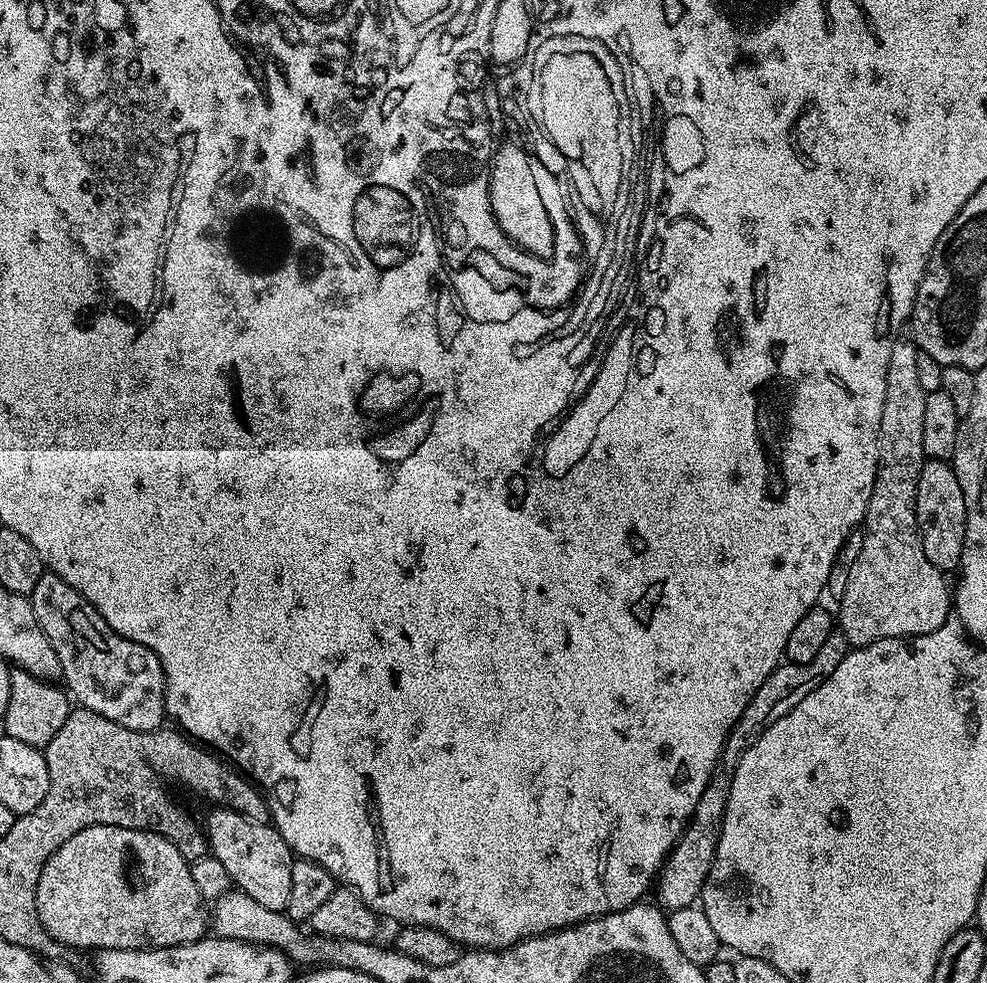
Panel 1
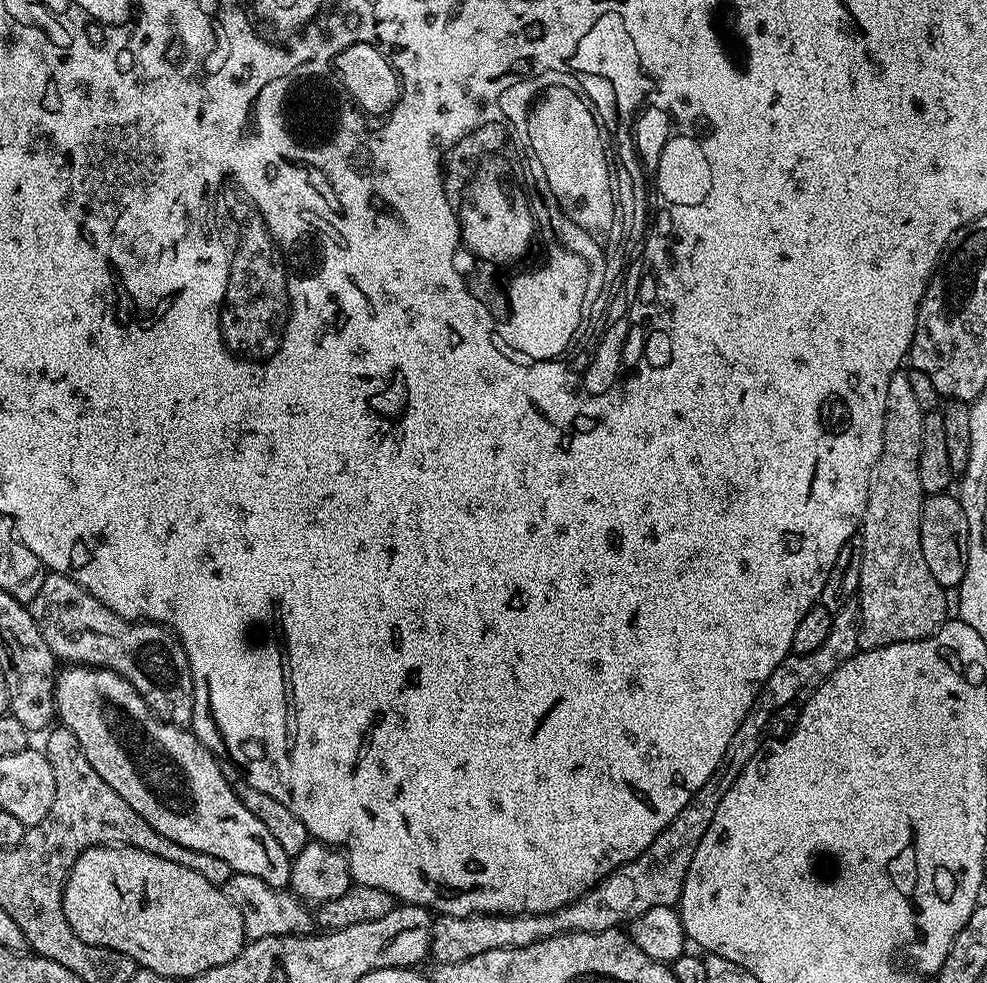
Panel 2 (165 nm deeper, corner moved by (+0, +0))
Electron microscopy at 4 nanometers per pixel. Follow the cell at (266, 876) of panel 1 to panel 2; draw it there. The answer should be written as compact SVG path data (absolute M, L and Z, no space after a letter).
M65 667L56 677L56 716L59 723L70 729L74 738L78 738L78 746L82 750L82 754L86 754L86 760L90 762L90 766L94 766L94 770L98 770L98 778L102 778L102 782L106 782L106 786L110 786L110 790L114 790L114 794L118 794L118 798L122 798L126 802L126 806L130 806L130 810L134 810L142 819L150 822L150 826L156 828L158 833L184 847L189 847L190 850L200 851L202 854L210 854L214 858L222 859L229 864L233 873L241 872L242 874L250 874L254 878L262 878L262 882L266 882L271 888L287 889L289 887L292 879L290 857L286 854L286 850L282 850L282 846L278 846L274 834L270 834L270 830L266 830L266 826L262 826L262 822L258 822L258 818L254 814L250 814L250 810L246 810L246 806L238 798L233 781L230 782L224 777L224 772L220 769L219 762L216 761L219 759L199 738L193 736L187 727L179 724L167 724L159 716L155 716L148 708L148 703L138 694L138 690L134 690L134 686L130 686L130 682L126 682L124 676L119 676L117 672L112 672L109 668Z

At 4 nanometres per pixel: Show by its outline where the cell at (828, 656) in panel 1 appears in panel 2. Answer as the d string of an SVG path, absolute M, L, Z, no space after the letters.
M851 602L842 606L833 615L830 634L826 634L826 642L822 642L822 646L818 646L818 650L801 656L790 654L776 667L774 674L770 674L770 678L761 688L760 699L757 700L754 711L745 718L742 726L738 726L738 730L734 730L734 738L730 738L730 746L726 746L726 754L722 758L718 770L714 770L714 774L710 774L706 786L702 786L702 790L698 790L690 798L690 802L686 802L686 806L682 806L682 810L678 810L678 814L673 820L660 831L658 838L654 838L654 842L650 842L650 846L636 860L616 869L605 880L598 881L581 900L575 900L574 903L553 912L537 916L525 912L510 916L499 914L491 916L440 916L432 926L431 959L437 964L457 964L458 962L466 962L466 958L474 958L477 954L486 954L486 950L525 948L534 942L557 936L563 932L605 932L611 928L627 925L637 916L646 914L646 910L654 910L654 906L671 908L679 905L680 895L686 882L686 870L690 870L690 862L694 862L694 850L698 850L698 842L702 842L702 834L706 834L706 826L710 826L710 818L714 818L714 810L718 810L718 802L722 802L726 790L730 790L730 786L734 786L734 782L738 778L738 774L742 774L746 762L750 762L750 758L759 750L765 739L764 727L779 712L788 712L791 708L796 710L805 704L818 690L818 686L822 686L822 682L826 682L826 678L830 678L830 674L834 674L834 670L838 670L838 666L842 666L842 662L846 662L858 651L859 633L860 605Z

